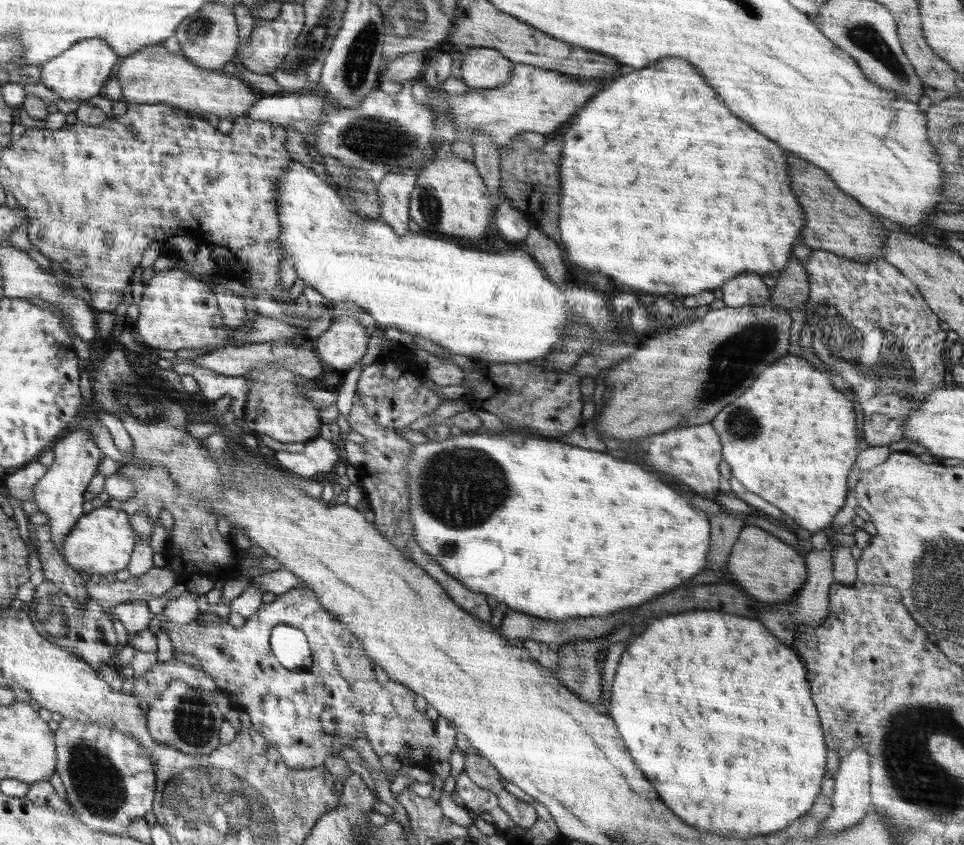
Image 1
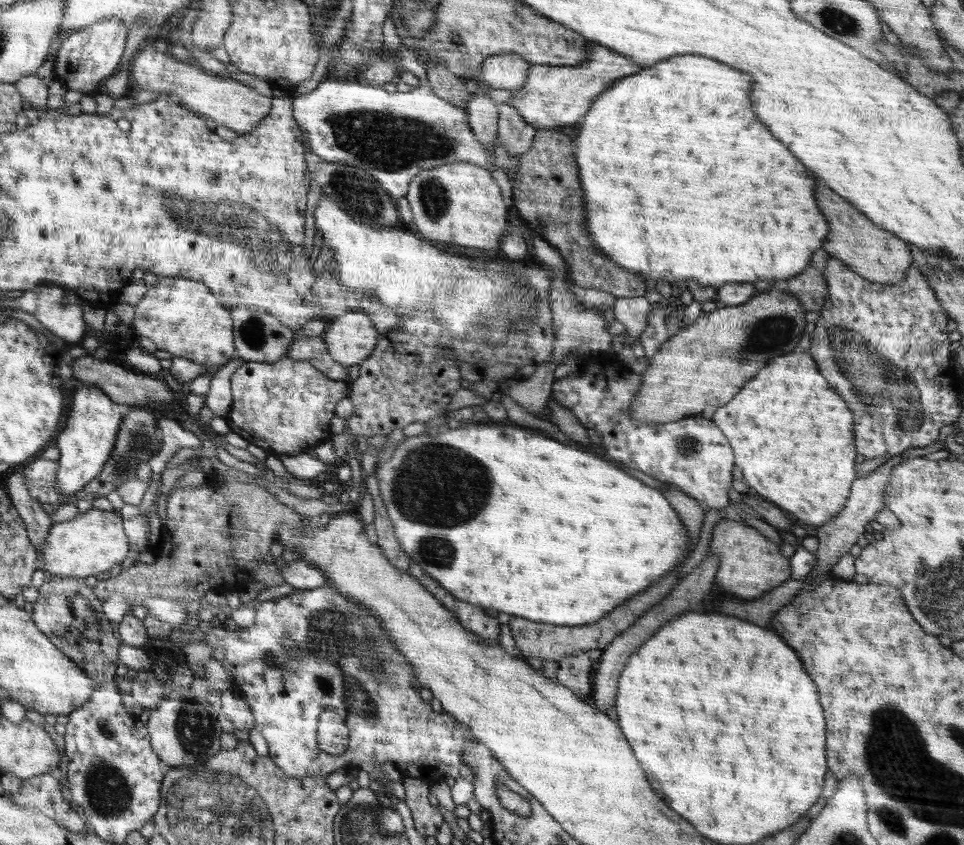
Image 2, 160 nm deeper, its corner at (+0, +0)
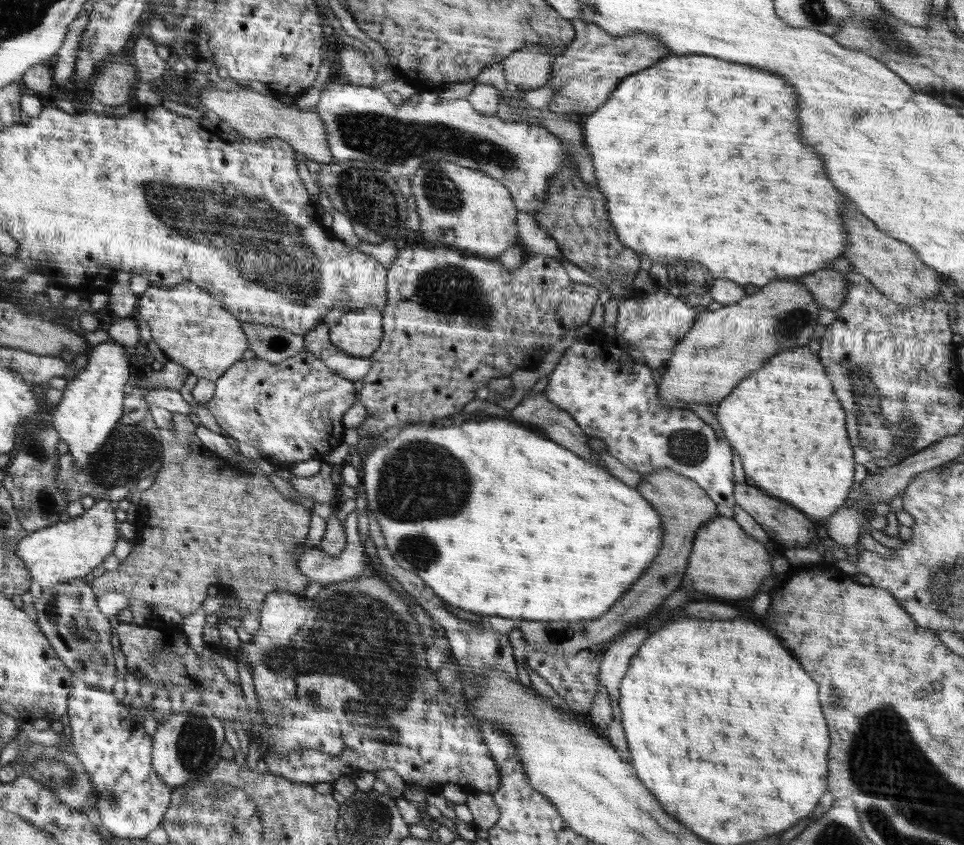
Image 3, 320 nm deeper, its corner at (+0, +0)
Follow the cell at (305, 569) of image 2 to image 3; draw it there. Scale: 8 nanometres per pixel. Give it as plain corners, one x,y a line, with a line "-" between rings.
354,512
346,518
347,545
340,555
330,556
319,547
313,547
299,558
296,568
310,580
310,584
320,583
326,586
363,577
370,558
359,539
357,520
358,516

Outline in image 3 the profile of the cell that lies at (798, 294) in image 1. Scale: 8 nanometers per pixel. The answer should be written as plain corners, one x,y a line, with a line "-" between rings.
823,268
800,279
813,294
820,308
834,311
842,306
847,293
847,280
843,273

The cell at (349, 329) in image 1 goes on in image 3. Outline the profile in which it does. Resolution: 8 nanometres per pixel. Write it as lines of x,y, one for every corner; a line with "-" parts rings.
376,307
344,312
336,326
329,329
330,342
346,354
369,357
381,346
382,315

